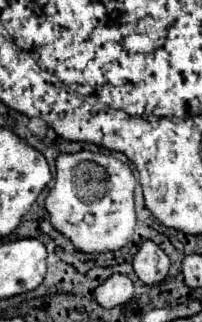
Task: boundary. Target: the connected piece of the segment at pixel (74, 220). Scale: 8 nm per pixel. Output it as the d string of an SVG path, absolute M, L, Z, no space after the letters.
M92 151L60 153L56 157L56 179L46 197L46 211L56 231L72 241L82 253L104 253L126 247L136 227L134 185L130 167L114 155Z

